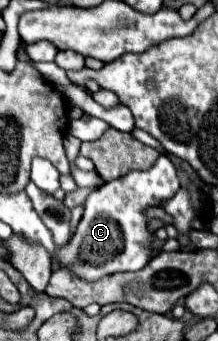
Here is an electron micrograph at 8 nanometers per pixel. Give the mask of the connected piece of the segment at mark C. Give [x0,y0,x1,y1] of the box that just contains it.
[58,157,178,281]

